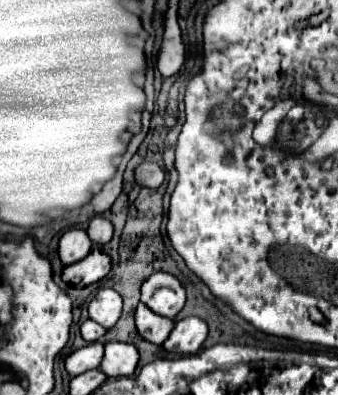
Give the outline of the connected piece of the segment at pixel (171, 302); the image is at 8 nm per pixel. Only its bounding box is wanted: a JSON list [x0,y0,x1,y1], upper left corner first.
[141,273,187,319]

